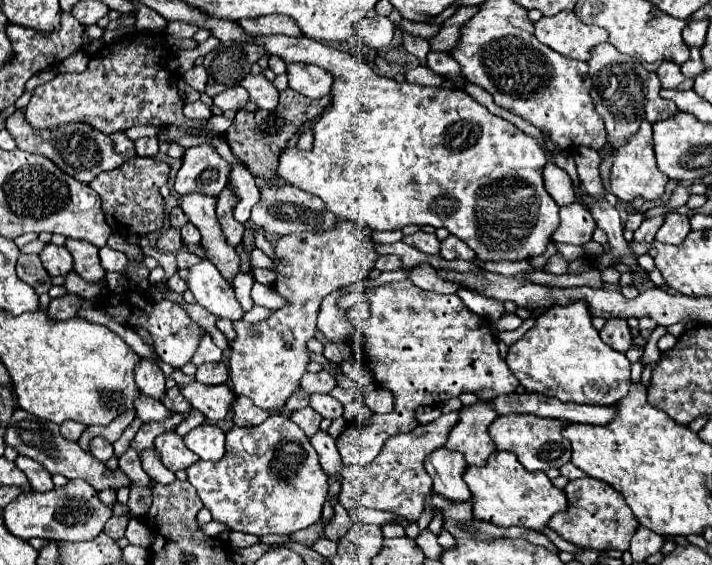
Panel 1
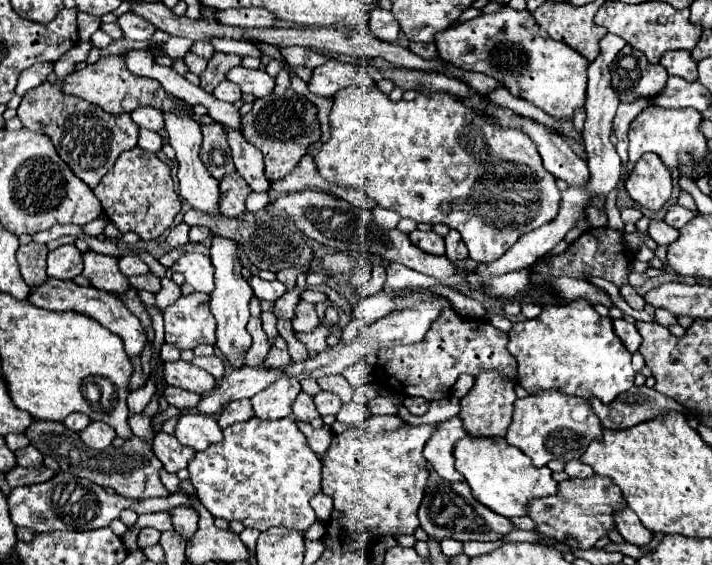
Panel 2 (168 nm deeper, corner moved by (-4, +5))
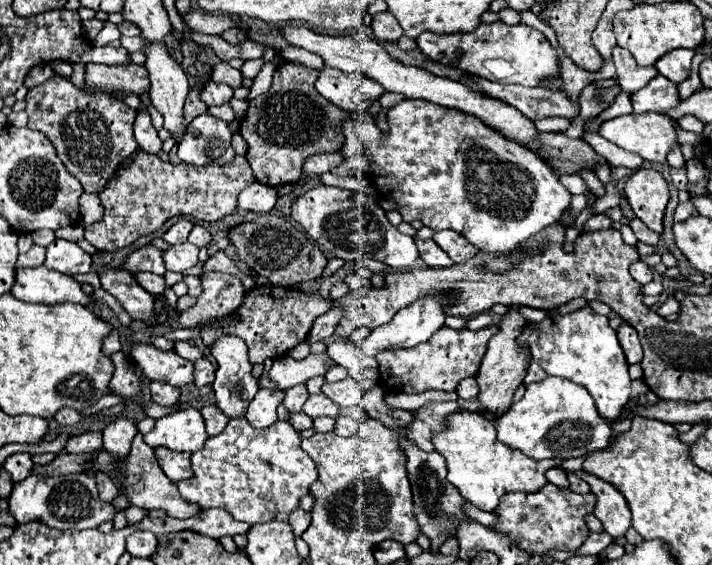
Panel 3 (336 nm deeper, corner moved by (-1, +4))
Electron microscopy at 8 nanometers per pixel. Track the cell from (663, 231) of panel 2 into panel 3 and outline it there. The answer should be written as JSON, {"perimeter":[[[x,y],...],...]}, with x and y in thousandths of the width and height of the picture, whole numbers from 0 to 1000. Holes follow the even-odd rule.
{"perimeter":[[[896,384],[885,388],[885,405],[890,409],[893,423],[902,427],[902,430],[907,430],[907,434],[921,434],[924,423],[927,423],[927,416],[924,416],[924,412],[916,412],[916,409],[913,409]]]}

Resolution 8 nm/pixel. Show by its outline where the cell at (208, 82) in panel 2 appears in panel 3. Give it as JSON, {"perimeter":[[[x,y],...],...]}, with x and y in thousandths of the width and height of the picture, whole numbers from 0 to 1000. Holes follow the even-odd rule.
{"perimeter":[[[289,143],[278,147],[261,172],[261,186],[258,186],[258,221],[267,221],[272,207],[278,207],[281,200],[287,200],[292,189],[281,179],[281,154],[287,150]]]}

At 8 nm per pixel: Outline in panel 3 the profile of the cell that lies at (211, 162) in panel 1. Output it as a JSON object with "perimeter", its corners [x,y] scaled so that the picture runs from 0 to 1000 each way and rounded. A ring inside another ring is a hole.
{"perimeter":[[[278,204],[250,253],[250,278],[267,292],[317,292],[329,281],[323,257],[326,232],[317,214],[295,204]]]}

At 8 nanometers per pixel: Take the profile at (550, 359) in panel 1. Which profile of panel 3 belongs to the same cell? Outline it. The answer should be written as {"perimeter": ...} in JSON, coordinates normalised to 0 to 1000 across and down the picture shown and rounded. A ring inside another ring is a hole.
{"perimeter":[[[829,543],[812,547],[801,558],[772,550],[761,572],[739,575],[730,604],[736,604],[744,618],[744,646],[736,681],[775,664],[792,667],[826,688],[840,731],[848,742],[865,745],[874,735],[876,717],[885,706],[882,642],[868,607],[865,586],[854,575],[854,561],[834,554]]]}

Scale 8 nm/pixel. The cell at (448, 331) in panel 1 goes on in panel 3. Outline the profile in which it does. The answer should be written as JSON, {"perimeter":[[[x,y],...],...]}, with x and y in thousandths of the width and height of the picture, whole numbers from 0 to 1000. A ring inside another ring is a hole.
{"perimeter":[[[697,575],[657,586],[657,582],[615,582],[601,607],[584,611],[579,618],[553,618],[534,625],[531,646],[534,646],[534,678],[542,681],[548,692],[559,696],[590,696],[601,688],[621,688],[621,692],[640,692],[643,678],[654,667],[669,667],[677,632],[683,625],[683,611],[691,593],[699,589]]]}

